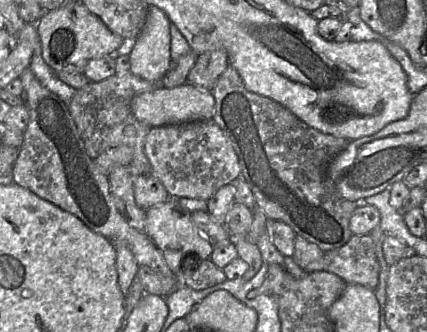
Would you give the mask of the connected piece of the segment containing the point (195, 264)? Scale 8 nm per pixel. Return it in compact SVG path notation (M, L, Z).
M197 254L187 255L178 273L180 283L194 290L202 290L226 280L225 273L211 259L201 259Z

